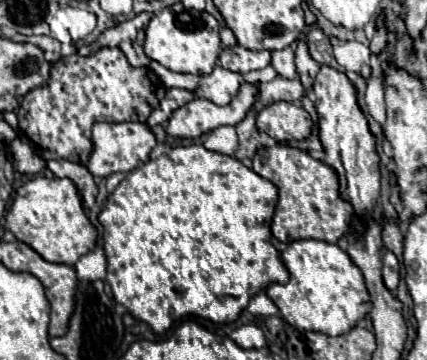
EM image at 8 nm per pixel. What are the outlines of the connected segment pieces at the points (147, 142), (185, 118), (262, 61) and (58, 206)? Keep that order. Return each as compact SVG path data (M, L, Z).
M96 122L92 126L92 152L86 162L86 168L96 178L106 178L114 172L130 172L140 162L148 160L150 150L154 148L156 138L150 132L150 128L142 122L120 122L120 124L108 124L108 122Z
M242 84L240 92L226 106L216 106L204 98L194 98L190 104L172 112L166 122L166 134L176 138L198 138L218 126L234 126L246 116L254 100L254 84Z
M234 46L234 48L222 48L220 52L220 66L232 72L240 72L246 74L250 70L262 70L270 64L270 52L268 50L248 50L242 46Z
M34 176L26 184L22 184L16 190L16 196L12 198L12 204L10 204L8 212L6 212L6 224L4 224L4 228L8 232L12 232L16 236L16 240L20 240L20 242L28 244L30 248L34 248L44 260L56 262L56 264L74 266L78 262L78 258L84 256L84 254L88 254L94 248L94 244L96 244L96 230L94 230L94 226L88 222L88 218L84 214L82 200L78 198L76 186L68 178Z

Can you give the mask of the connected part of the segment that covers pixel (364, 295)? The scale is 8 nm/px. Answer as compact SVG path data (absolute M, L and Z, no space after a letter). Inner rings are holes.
M296 240L288 244L280 256L286 270L290 272L290 280L288 284L270 284L266 294L278 306L282 318L290 326L338 336L348 332L370 312L372 302L360 268L336 244L320 240Z

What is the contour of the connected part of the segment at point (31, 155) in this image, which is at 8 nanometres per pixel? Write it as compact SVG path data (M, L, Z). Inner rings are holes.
M20 138L10 142L10 150L14 156L14 168L20 174L38 174L46 166L46 162Z

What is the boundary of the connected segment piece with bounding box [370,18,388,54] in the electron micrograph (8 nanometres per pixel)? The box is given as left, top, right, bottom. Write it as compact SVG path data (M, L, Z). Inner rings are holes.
M380 18L380 20L378 20L376 36L374 36L374 38L372 38L372 42L370 42L370 50L372 50L374 54L378 54L378 52L384 48L386 38L388 38L388 34L386 34L386 30L384 30L384 26L382 26L382 18Z

